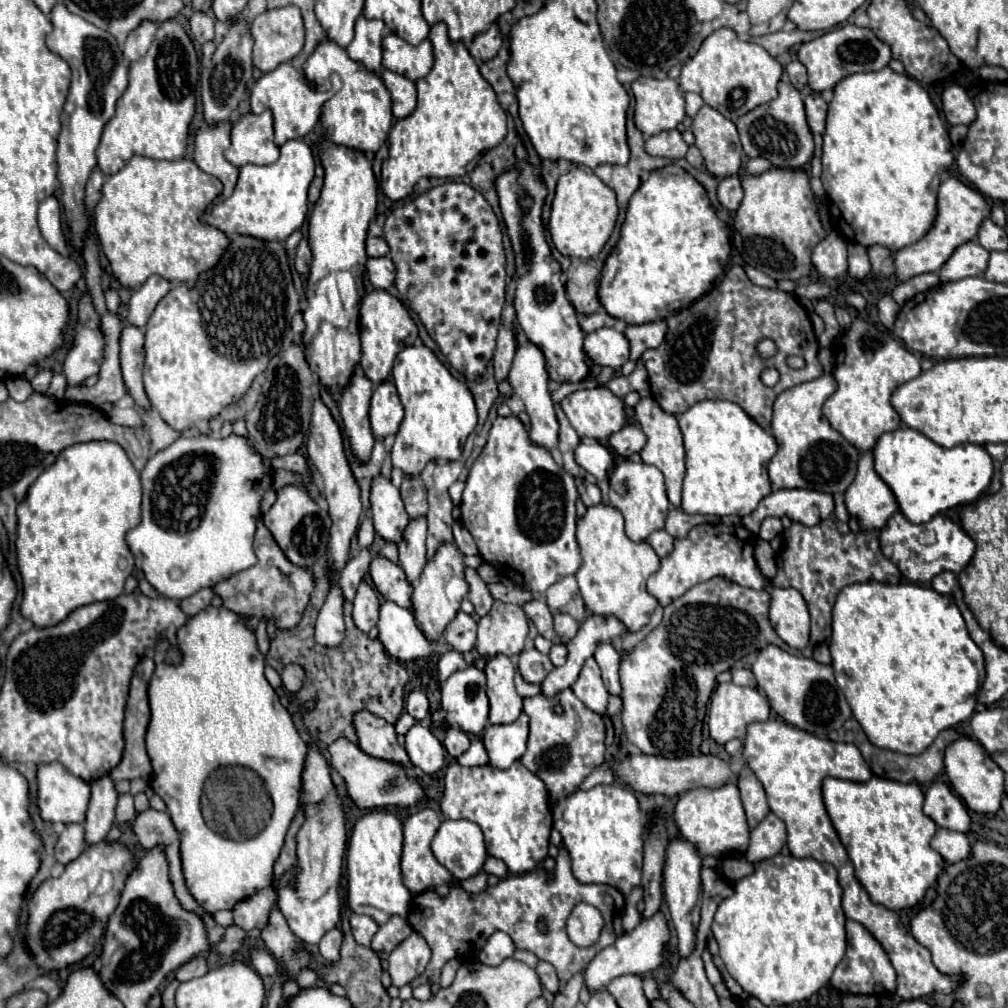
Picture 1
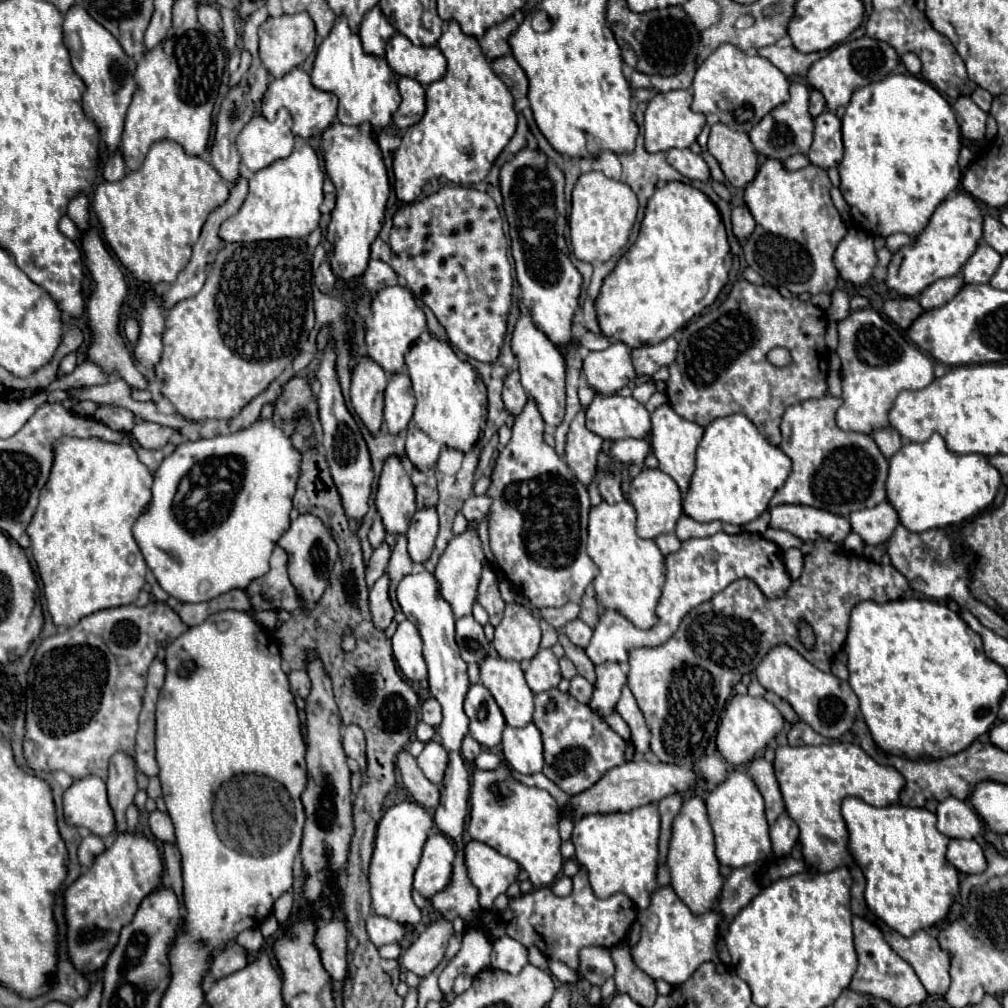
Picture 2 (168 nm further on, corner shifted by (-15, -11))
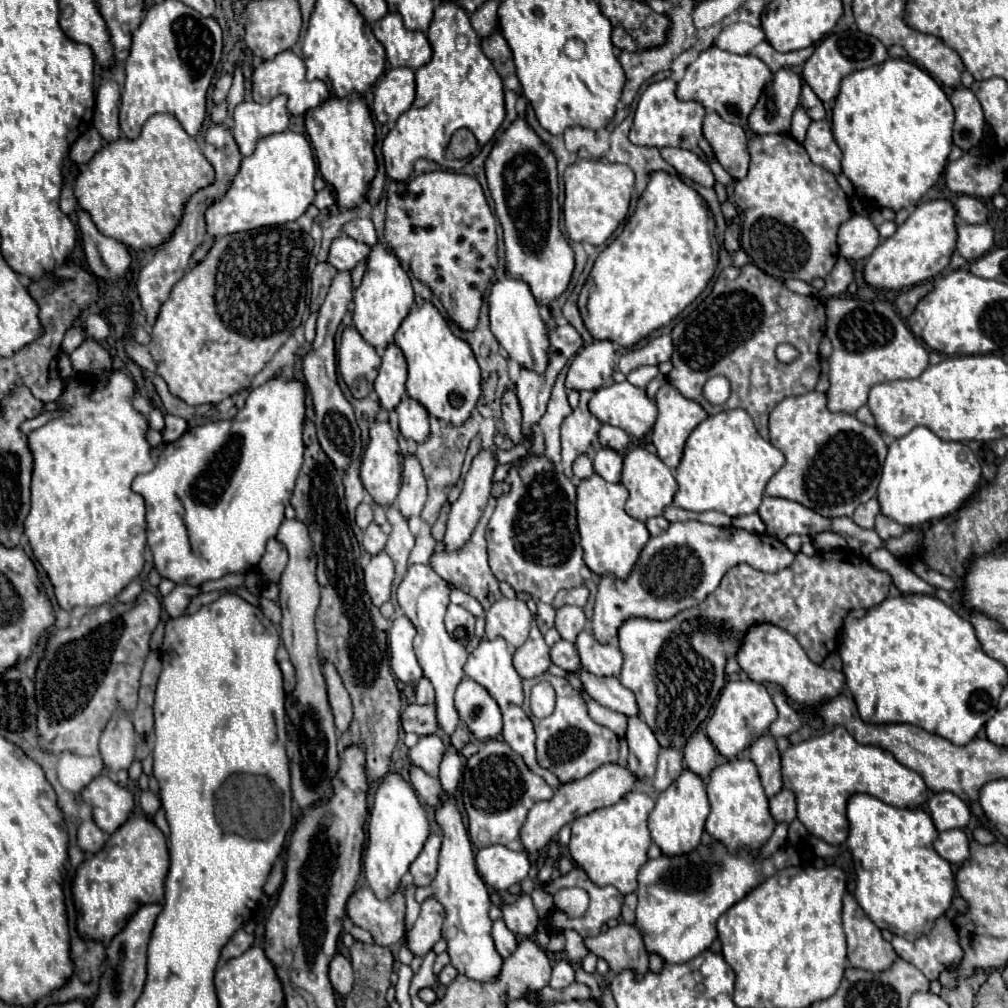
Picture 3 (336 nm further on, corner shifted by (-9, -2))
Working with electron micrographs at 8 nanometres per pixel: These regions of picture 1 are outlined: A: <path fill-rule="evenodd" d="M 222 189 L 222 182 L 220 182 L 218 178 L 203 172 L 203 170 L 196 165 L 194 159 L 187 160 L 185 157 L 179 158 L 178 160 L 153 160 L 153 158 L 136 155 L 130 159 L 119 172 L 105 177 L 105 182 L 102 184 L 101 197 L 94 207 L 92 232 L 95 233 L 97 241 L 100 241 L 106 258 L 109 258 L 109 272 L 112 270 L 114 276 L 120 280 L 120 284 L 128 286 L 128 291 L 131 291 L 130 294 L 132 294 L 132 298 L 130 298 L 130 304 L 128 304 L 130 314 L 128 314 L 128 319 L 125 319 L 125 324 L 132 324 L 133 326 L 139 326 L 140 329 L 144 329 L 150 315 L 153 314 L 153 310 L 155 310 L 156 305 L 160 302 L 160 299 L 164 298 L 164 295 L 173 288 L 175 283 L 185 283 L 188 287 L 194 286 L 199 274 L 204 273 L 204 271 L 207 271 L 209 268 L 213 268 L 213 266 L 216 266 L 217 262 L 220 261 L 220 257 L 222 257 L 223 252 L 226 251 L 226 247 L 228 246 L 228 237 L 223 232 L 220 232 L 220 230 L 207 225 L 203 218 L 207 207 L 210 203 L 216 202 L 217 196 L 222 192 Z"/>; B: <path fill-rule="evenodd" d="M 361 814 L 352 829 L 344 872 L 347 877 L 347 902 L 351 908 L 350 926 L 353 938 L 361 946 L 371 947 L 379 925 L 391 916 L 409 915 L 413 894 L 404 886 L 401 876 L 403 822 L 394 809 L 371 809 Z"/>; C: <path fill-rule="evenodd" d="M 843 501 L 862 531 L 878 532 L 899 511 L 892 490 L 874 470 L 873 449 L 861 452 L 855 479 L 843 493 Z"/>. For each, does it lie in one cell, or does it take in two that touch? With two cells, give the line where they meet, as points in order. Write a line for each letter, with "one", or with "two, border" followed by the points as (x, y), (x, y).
A: two, border (173, 284), (164, 277), (153, 274), (137, 288), (130, 290)
B: two, border (351, 913), (367, 914), (378, 925)
C: one

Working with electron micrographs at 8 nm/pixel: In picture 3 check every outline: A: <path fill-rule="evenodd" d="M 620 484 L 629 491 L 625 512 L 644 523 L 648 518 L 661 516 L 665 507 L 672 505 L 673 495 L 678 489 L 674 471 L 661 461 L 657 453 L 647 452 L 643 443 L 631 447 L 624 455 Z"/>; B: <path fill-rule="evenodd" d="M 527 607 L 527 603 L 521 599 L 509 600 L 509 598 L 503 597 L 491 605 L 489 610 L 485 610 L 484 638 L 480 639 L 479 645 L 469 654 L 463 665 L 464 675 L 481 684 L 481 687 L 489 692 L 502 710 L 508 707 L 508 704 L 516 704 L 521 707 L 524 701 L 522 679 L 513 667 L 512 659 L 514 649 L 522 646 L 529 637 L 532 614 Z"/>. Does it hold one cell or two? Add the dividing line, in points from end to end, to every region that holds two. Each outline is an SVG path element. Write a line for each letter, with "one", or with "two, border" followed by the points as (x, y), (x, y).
A: one
B: two, border (484, 638), (493, 639), (499, 636), (513, 649)

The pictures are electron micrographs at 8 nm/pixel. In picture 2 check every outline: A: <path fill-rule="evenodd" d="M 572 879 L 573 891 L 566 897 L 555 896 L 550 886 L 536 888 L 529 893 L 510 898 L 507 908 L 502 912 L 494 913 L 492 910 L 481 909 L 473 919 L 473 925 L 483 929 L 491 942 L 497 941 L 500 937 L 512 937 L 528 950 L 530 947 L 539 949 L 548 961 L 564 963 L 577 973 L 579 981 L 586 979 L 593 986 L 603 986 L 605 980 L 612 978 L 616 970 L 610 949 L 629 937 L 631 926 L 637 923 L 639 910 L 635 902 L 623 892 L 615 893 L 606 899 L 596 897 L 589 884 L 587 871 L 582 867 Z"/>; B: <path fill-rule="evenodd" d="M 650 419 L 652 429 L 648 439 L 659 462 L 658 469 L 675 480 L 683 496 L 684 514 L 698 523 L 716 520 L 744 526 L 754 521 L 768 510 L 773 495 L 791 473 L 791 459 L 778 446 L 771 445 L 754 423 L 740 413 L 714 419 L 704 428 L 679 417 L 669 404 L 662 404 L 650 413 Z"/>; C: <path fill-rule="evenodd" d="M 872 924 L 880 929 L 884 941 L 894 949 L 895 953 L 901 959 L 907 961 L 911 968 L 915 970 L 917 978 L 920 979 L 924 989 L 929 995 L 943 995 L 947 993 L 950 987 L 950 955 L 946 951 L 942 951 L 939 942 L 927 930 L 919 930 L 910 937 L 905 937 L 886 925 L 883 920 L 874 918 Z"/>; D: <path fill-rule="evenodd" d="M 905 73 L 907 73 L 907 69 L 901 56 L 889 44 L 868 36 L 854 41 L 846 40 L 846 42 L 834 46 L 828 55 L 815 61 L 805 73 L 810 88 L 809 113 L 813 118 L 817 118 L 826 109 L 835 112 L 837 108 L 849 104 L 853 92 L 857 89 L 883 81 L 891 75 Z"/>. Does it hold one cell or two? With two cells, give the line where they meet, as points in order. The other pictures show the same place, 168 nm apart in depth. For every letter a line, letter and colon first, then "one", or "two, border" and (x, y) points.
A: two, border (609, 950), (604, 946), (585, 946), (579, 952), (579, 969), (584, 978)
B: two, border (704, 428), (695, 449), (695, 468), (690, 478), (688, 490), (683, 497)
C: one
D: two, border (810, 88), (816, 88), (820, 92), (827, 108)

